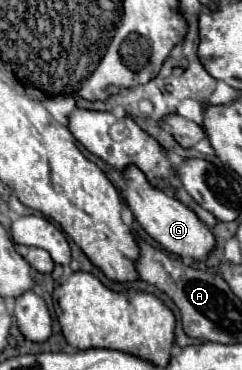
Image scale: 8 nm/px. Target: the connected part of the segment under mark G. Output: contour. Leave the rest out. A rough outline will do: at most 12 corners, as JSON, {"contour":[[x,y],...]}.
{"contour":[[125,170],[127,206],[163,250],[207,260],[215,236],[191,208]]}

